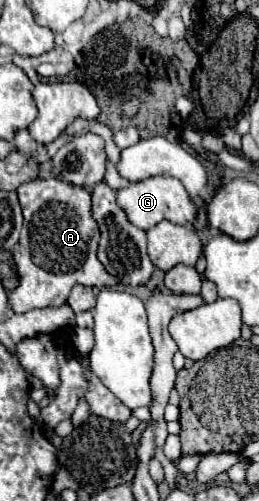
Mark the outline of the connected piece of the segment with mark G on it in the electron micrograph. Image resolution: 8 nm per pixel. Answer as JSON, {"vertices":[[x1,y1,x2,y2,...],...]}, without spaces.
{"vertices":[[153,176,143,182,129,184,127,188,117,190,115,202,127,214,127,220,141,230,149,230,161,220,169,220,173,224,187,224,187,222,193,222,195,218,195,206,185,186,177,178,169,178,169,176]]}

